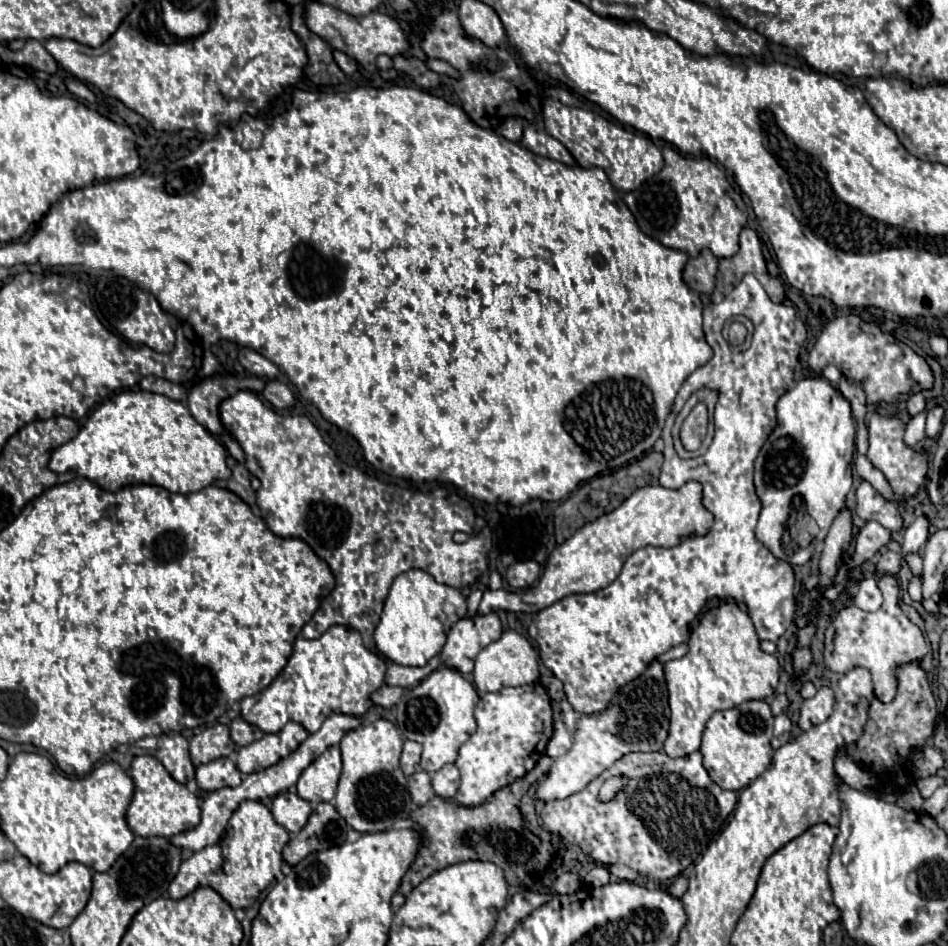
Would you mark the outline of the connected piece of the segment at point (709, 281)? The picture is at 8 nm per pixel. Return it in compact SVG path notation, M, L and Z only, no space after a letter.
M702 249L698 257L688 259L682 279L696 293L712 293L716 285L716 271L718 271L718 259L712 255L710 249Z

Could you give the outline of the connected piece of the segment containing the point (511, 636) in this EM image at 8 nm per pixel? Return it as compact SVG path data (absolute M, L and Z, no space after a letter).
M504 631L502 637L488 647L484 647L476 657L474 667L474 683L478 691L500 691L502 687L518 687L526 683L534 683L539 679L539 655L528 639L518 635L516 631Z

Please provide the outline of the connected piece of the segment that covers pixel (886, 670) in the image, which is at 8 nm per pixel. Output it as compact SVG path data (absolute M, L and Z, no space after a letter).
M882 575L878 587L884 595L884 605L876 613L866 613L856 605L846 605L834 615L830 629L834 629L832 643L824 647L826 667L834 673L848 673L852 667L866 667L876 685L876 697L890 703L896 693L896 667L926 655L926 641L922 631L902 613L898 599L900 589L894 575Z

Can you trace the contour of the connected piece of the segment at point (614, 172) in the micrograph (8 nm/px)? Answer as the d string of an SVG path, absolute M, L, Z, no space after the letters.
M545 99L543 102L543 119L546 123L546 131L558 139L578 161L580 167L602 167L618 191L632 191L640 187L646 179L656 175L662 165L662 153L652 143L652 139L644 133L634 133L622 127L616 127L618 123L604 119L602 115L596 115L592 111L580 109L580 107L566 107L558 99Z

